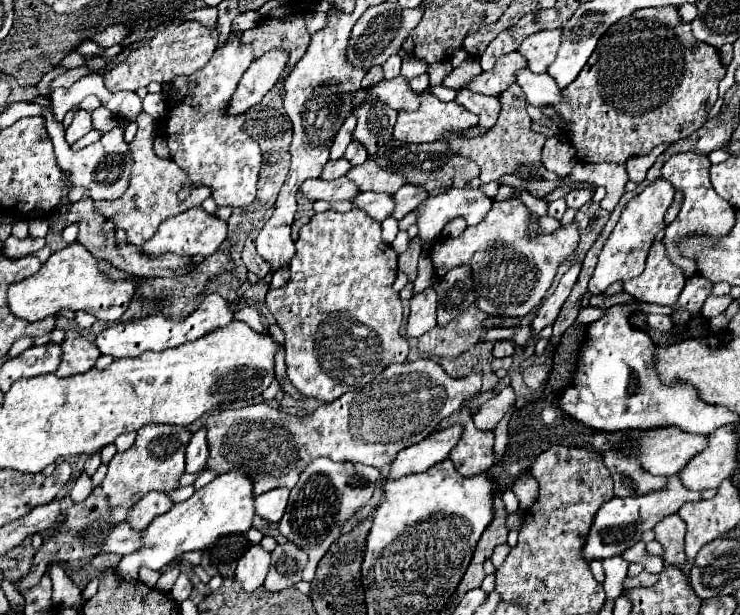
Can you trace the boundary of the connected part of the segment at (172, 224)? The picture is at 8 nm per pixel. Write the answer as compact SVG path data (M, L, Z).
M195 207L195 209L189 209L181 215L175 215L171 219L163 221L159 225L157 233L149 241L145 241L143 253L149 257L161 257L165 253L175 253L175 255L183 255L183 257L193 257L193 255L209 257L221 247L225 237L227 237L227 223L223 223L215 215L205 213L201 207Z

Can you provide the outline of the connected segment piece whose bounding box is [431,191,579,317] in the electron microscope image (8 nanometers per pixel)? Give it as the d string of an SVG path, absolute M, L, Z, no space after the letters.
M515 191L505 201L495 201L491 211L479 225L467 227L457 239L439 239L433 245L431 261L437 275L447 273L455 265L469 263L473 265L477 305L481 311L501 317L527 315L543 299L549 285L553 283L559 263L563 263L575 251L579 241L579 231L575 223L571 223L569 227L561 227L551 235L529 241L525 229L531 219L535 217L529 215L527 207L519 197L519 191Z

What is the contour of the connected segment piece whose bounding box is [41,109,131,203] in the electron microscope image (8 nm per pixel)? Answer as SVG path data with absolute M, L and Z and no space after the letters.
M49 109L41 111L41 115L45 117L45 127L47 133L53 141L55 147L55 155L59 159L59 167L67 169L67 173L71 173L71 193L69 193L69 201L75 203L83 197L91 197L93 201L103 201L103 199L115 199L121 197L127 189L127 177L129 177L129 167L131 167L131 159L127 157L127 143L123 139L123 127L113 127L111 131L103 133L103 137L79 151L73 151L69 147L69 143L63 139L63 123L53 119L53 113Z

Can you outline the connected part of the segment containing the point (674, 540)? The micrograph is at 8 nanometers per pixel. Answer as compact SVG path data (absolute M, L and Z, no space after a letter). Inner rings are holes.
M679 515L665 517L663 521L659 521L659 525L655 525L655 533L657 533L657 541L665 547L665 561L681 569L685 563L685 551L683 551L685 525L681 517Z

